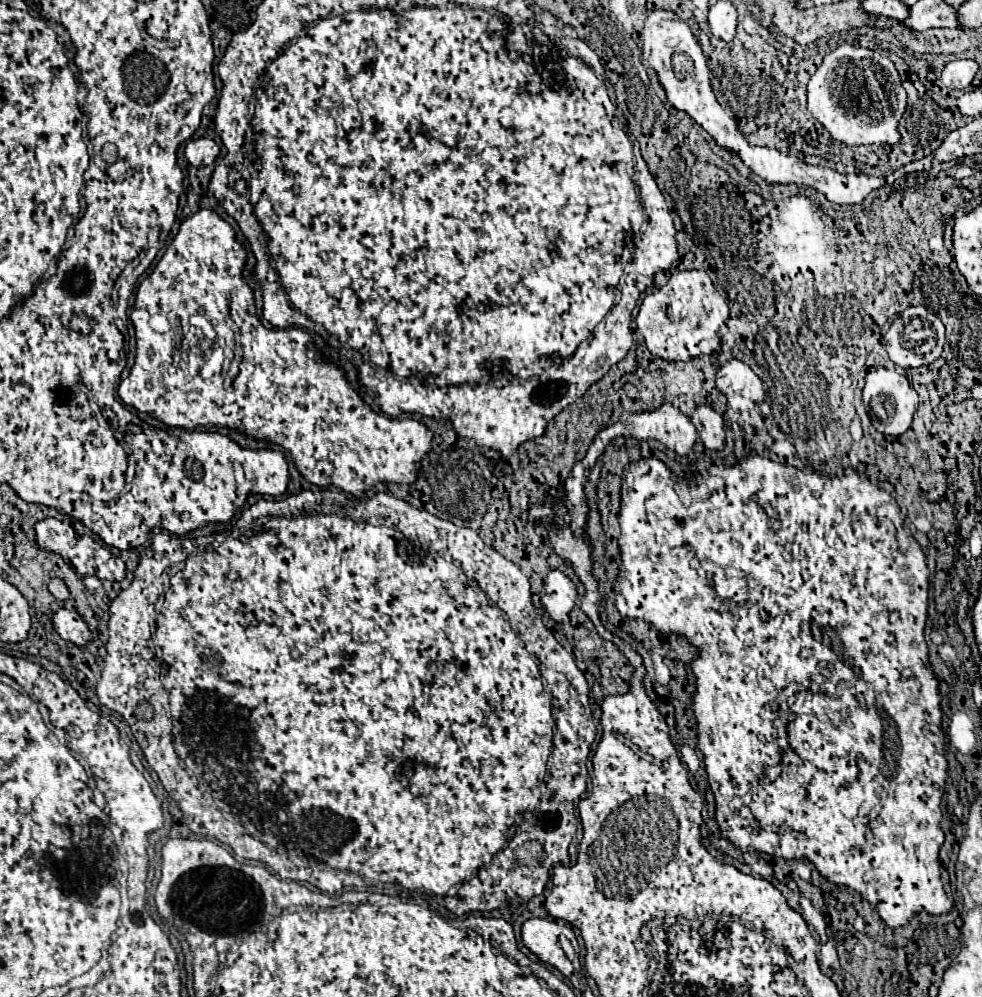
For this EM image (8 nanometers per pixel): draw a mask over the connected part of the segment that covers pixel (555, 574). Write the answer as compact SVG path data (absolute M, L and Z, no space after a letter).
M552 570L544 580L542 604L556 622L568 620L568 612L574 606L574 598L576 598L574 582L566 578L562 572Z

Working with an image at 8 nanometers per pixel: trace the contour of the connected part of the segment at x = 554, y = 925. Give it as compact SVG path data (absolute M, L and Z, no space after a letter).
M530 918L522 926L526 948L542 962L558 968L572 980L572 968L582 968L578 958L578 940L570 926L548 918Z

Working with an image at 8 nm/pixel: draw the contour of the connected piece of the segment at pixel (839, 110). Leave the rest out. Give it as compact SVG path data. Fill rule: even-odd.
M840 44L824 56L808 82L808 110L834 140L844 144L896 144L900 140L896 126L906 110L906 90L888 56L862 46Z

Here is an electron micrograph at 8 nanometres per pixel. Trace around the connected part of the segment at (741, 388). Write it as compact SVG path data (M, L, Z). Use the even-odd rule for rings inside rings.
M730 358L726 364L718 368L716 388L726 396L740 394L754 402L760 402L764 398L762 380L754 374L754 370L746 362L738 358Z

